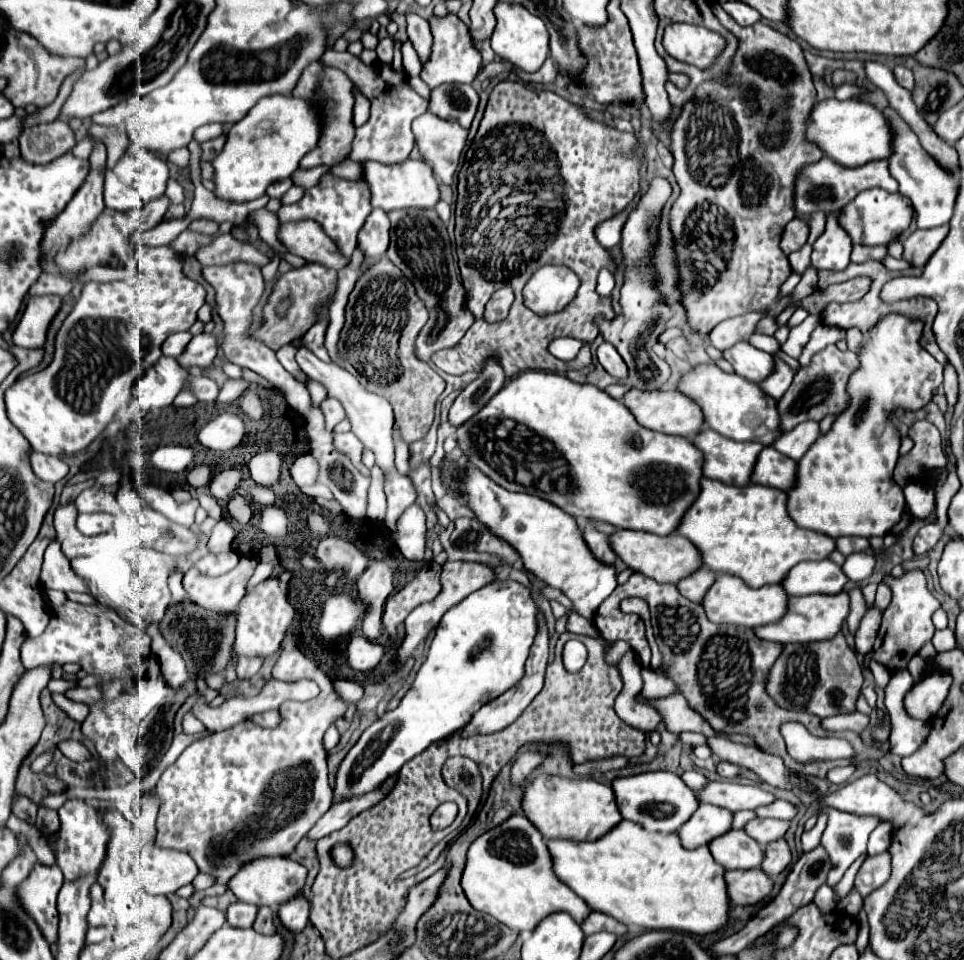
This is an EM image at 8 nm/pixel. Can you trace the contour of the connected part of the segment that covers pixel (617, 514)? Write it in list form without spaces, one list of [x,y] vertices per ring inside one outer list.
[[[523,372],[517,378],[505,382],[501,392],[497,392],[489,400],[489,404],[479,414],[475,414],[475,418],[471,418],[469,422],[465,422],[463,426],[457,428],[457,438],[459,438],[459,448],[463,450],[463,454],[467,458],[471,458],[471,462],[485,476],[495,480],[499,486],[503,486],[511,492],[525,492],[525,494],[539,496],[543,500],[549,500],[549,502],[553,502],[555,506],[559,506],[561,510],[565,510],[567,514],[571,514],[575,518],[595,518],[595,520],[609,522],[609,524],[613,524],[617,528],[625,528],[625,530],[643,530],[643,532],[651,532],[651,534],[657,534],[657,536],[673,534],[677,530],[679,522],[683,520],[685,512],[697,500],[699,490],[701,490],[703,452],[699,452],[693,442],[689,442],[683,436],[667,436],[667,434],[643,428],[635,420],[635,416],[631,412],[627,412],[627,406],[621,400],[611,398],[607,392],[603,392],[603,390],[591,386],[591,384],[575,384],[575,382],[571,382],[569,378],[565,378],[561,374]]]

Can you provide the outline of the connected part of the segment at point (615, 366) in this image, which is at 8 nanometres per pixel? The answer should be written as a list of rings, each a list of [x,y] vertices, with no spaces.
[[[603,342],[599,348],[597,348],[597,358],[601,362],[601,366],[617,380],[625,380],[627,378],[627,364],[623,362],[623,358],[619,356],[619,352],[609,344],[609,342]]]

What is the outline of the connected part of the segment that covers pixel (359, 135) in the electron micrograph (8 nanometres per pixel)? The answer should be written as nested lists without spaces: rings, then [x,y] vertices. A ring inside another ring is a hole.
[[[325,50],[321,60],[327,66],[337,66],[339,70],[347,72],[349,78],[353,78],[353,84],[371,100],[371,112],[369,120],[361,127],[356,128],[355,138],[351,144],[351,154],[349,158],[355,162],[365,162],[365,160],[375,160],[383,164],[395,164],[397,158],[399,162],[409,158],[409,152],[415,146],[415,136],[411,132],[411,122],[427,112],[427,100],[417,96],[409,82],[405,80],[405,74],[397,74],[391,66],[387,64],[377,64],[377,66],[365,66],[357,56],[349,52],[335,52],[335,50]]]

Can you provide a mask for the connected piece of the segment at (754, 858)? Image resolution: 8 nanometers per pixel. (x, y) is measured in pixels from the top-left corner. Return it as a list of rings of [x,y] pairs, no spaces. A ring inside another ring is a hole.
[[[731,830],[709,844],[713,858],[727,870],[761,868],[763,848],[745,830]]]

